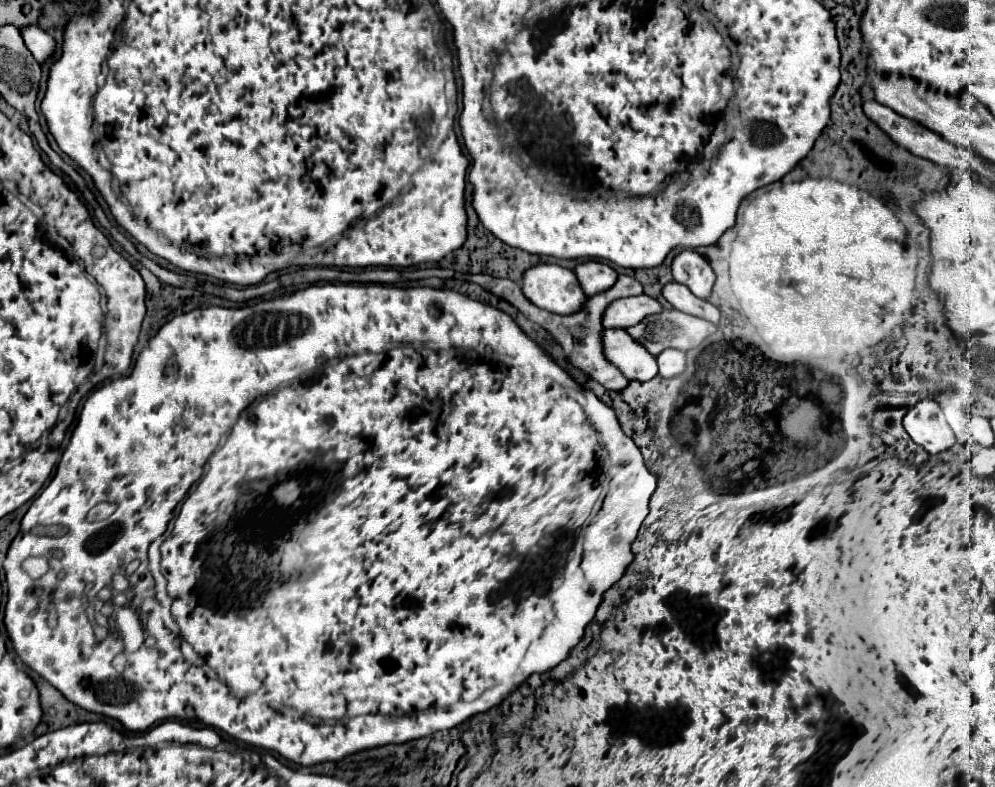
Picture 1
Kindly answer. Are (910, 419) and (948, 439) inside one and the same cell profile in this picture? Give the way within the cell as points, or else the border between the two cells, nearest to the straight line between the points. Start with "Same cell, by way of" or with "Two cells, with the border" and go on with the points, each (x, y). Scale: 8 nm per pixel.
Same cell, by way of (928, 431)

